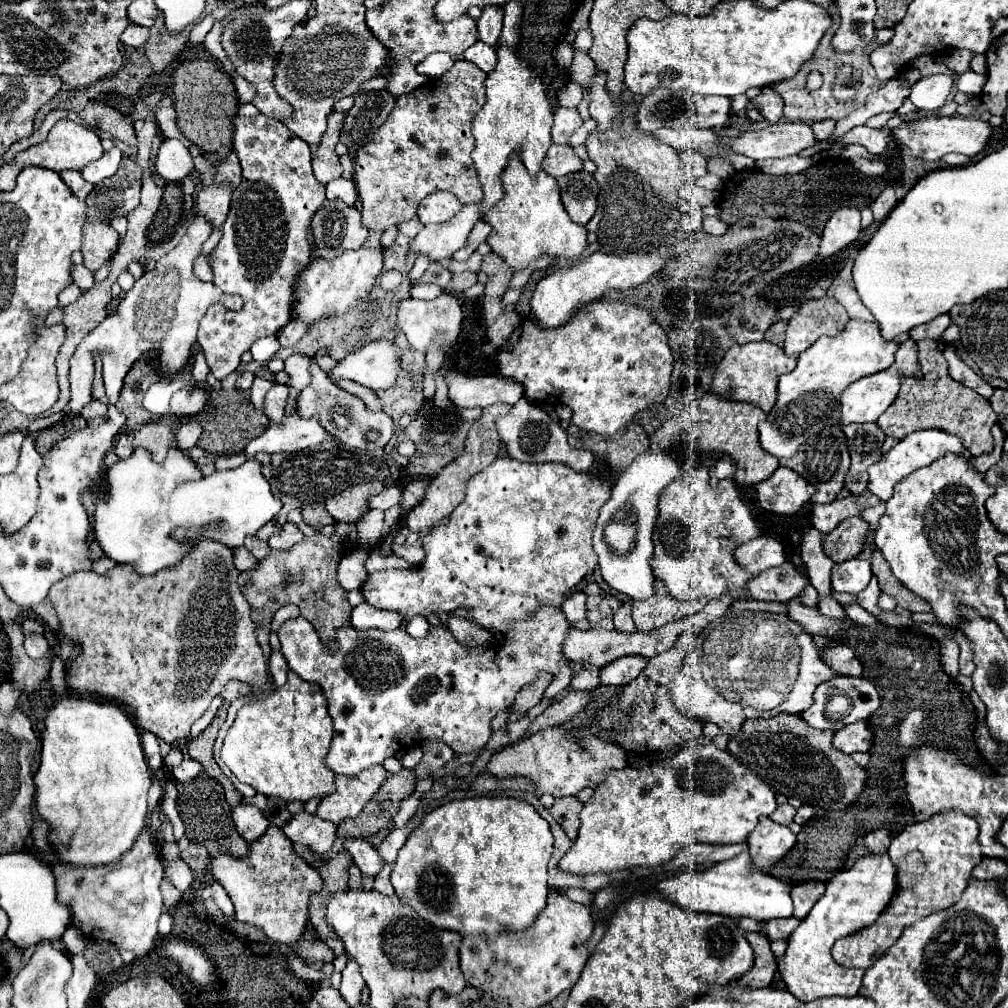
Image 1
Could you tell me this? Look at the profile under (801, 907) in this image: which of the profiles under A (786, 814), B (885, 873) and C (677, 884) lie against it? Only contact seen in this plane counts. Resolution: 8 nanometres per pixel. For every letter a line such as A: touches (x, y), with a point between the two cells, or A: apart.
A: apart
B: touches (815, 901)
C: touches (792, 901)

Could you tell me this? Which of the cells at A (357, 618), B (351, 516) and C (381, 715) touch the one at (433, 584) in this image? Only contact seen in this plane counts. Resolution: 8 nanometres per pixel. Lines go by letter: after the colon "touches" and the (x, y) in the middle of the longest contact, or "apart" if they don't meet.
A: touches (385, 610)
B: apart
C: touches (530, 616)

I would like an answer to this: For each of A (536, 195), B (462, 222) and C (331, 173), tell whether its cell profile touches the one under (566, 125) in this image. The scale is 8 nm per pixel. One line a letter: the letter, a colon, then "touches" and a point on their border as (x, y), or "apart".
A: apart
B: apart
C: apart

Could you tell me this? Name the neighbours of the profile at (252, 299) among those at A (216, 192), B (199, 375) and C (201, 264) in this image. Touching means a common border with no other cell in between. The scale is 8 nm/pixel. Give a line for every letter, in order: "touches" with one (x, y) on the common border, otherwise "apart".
A: touches (228, 208)
B: touches (205, 361)
C: touches (210, 267)

